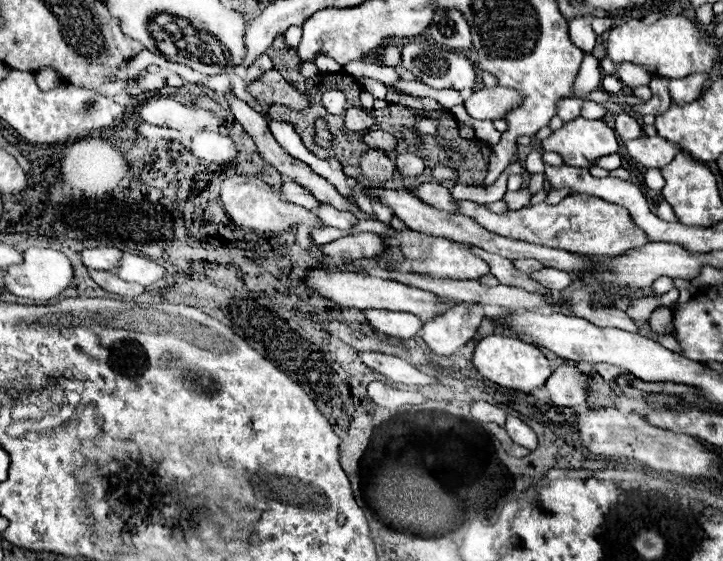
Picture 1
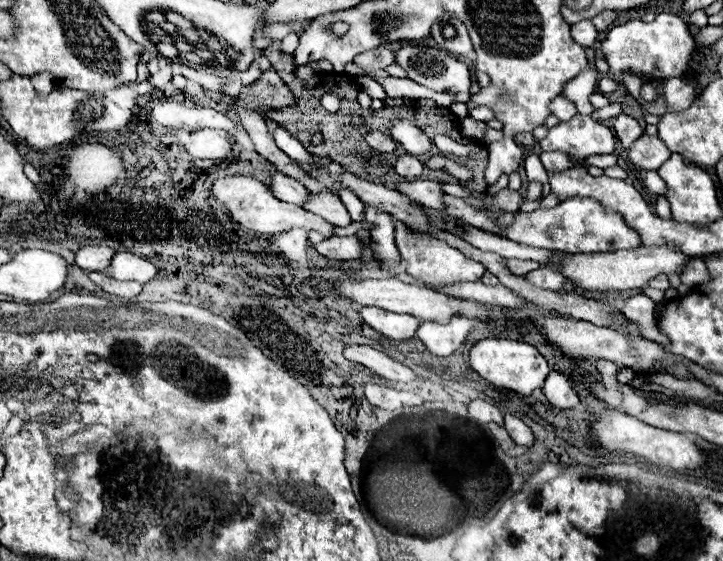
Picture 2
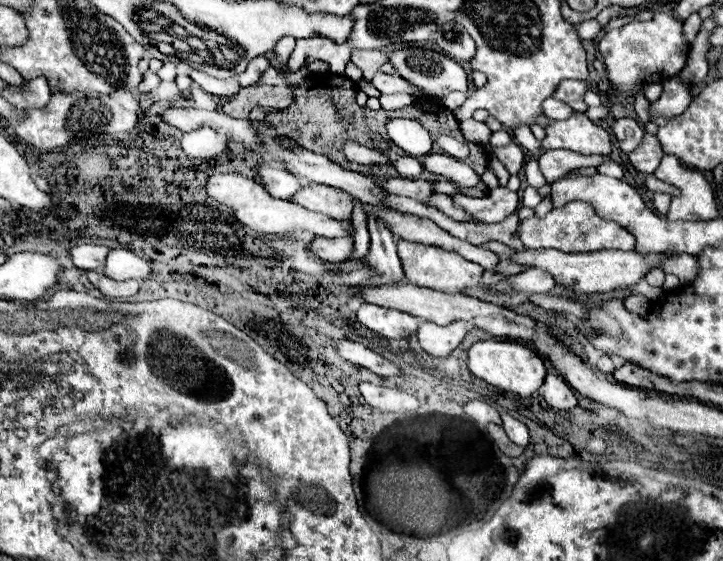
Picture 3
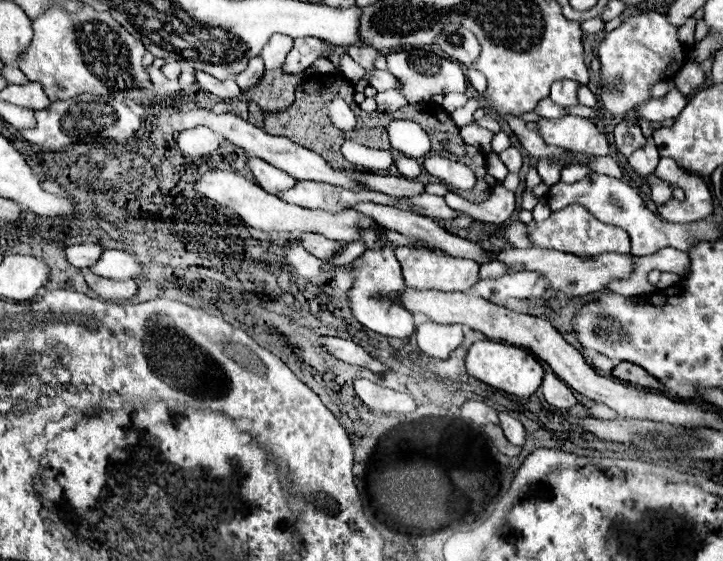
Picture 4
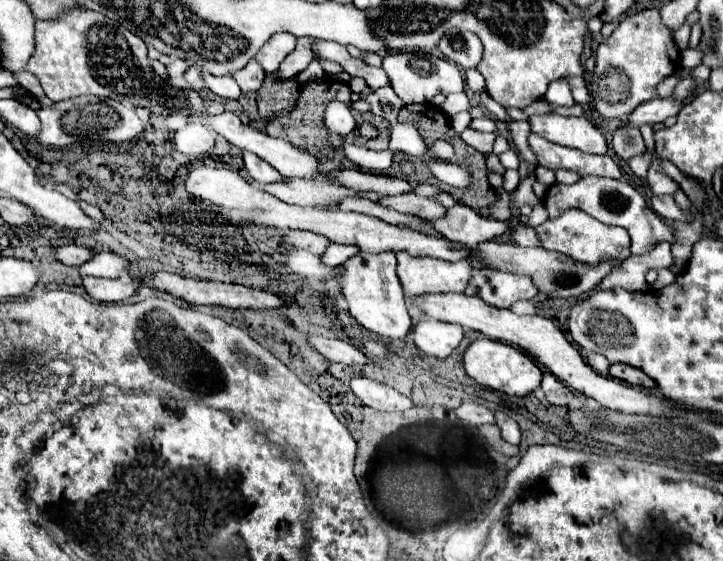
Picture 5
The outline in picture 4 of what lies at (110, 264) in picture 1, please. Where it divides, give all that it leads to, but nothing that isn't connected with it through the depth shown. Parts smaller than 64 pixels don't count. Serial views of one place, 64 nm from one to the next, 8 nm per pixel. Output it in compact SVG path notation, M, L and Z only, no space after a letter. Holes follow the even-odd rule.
M76 244L76 246L68 246L64 252L72 266L90 268L100 260L104 248L98 244Z

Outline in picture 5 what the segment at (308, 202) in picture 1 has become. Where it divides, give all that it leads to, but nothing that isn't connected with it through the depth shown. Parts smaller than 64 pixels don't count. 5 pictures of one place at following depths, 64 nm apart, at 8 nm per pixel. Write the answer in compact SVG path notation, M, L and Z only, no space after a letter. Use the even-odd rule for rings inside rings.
M244 152L244 166L248 170L248 174L260 182L260 184L276 184L286 180L276 168L272 168L270 164L266 164L264 160L260 160L258 156L254 156L252 152Z

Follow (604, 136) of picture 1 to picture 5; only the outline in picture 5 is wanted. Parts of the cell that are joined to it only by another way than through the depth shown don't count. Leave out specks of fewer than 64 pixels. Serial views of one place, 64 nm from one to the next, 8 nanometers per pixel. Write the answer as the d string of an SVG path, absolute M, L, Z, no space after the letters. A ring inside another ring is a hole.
M542 114L530 116L532 132L542 136L548 142L582 150L586 154L606 154L608 144L604 136L582 116L558 116L558 114Z

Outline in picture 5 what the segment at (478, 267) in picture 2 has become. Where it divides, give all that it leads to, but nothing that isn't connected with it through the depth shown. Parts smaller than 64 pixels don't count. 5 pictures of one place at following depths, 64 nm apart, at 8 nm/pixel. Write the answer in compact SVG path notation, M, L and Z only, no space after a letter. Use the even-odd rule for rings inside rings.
M398 252L398 276L406 296L420 296L426 292L464 292L472 278L472 264L468 260L446 262L432 256L410 256Z

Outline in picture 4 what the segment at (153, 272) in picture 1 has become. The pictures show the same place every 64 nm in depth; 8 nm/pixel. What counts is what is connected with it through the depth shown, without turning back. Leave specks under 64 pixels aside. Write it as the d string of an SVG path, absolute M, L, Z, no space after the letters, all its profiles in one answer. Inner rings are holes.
M104 250L98 264L92 266L90 270L104 278L128 280L128 278L140 278L142 264L126 250Z

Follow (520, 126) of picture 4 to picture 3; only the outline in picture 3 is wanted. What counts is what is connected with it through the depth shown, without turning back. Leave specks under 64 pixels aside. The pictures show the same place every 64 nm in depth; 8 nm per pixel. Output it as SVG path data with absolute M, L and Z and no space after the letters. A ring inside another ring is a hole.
M516 128L516 130L514 130L514 138L516 138L516 142L518 142L522 148L526 148L526 150L530 150L530 152L544 152L542 146L540 146L540 140L534 138L534 134L530 132L530 128Z

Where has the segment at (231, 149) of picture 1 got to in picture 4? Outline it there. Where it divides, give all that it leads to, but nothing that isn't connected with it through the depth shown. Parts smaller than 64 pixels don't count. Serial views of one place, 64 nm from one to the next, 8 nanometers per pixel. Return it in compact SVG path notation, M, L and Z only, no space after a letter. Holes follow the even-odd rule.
M196 126L192 130L184 130L178 136L178 146L186 156L192 158L208 158L214 150L220 148L218 136L206 128L206 126Z

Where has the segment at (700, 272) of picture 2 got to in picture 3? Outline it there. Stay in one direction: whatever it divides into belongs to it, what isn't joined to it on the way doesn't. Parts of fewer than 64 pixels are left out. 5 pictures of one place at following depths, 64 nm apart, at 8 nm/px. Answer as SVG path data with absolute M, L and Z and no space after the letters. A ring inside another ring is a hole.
M672 254L674 260L666 262L666 268L662 268L666 274L674 274L680 278L682 284L690 284L698 276L698 258L690 254Z

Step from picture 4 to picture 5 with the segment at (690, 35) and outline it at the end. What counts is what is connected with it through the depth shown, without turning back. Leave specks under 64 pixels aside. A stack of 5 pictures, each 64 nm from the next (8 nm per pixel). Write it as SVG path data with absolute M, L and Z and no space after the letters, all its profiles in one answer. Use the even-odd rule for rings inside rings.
M686 22L682 28L678 28L678 30L674 32L674 40L676 40L676 44L678 44L678 48L680 48L680 50L688 48L688 40L690 40L690 28L692 28L692 24L690 24L690 22Z

